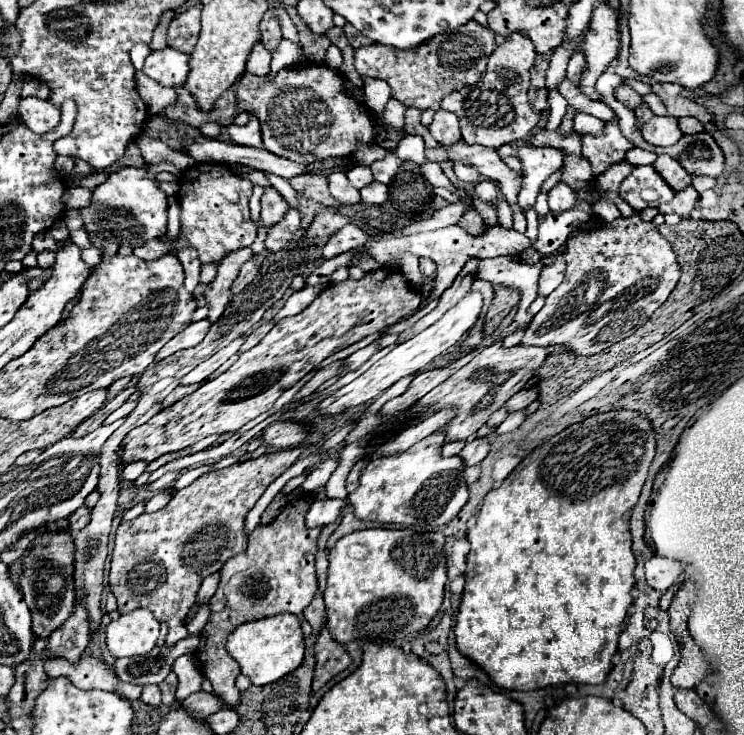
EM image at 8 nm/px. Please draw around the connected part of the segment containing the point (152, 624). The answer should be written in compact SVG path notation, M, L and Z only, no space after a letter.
M146 608L132 610L106 628L106 644L114 658L150 652L158 640L158 620Z

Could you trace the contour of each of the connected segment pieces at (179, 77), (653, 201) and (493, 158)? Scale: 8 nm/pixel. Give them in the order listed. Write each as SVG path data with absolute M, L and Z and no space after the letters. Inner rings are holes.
M164 48L160 52L152 52L146 62L142 72L156 80L158 84L166 86L166 88L176 88L176 86L184 86L186 78L188 78L188 56L182 52L174 52L170 48Z
M638 166L624 178L618 188L618 194L624 202L628 202L634 210L642 212L650 206L666 204L674 198L670 186L664 186L662 176L652 166Z
M458 142L448 148L448 158L450 162L464 162L472 168L476 168L482 176L502 184L502 194L510 208L514 210L514 228L518 232L524 232L526 228L526 218L518 208L518 192L522 188L522 174L514 172L508 168L496 150L484 150L484 146L466 146L466 142Z

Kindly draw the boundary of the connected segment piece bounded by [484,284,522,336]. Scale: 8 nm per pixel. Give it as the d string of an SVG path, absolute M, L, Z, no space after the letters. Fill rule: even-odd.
M494 286L494 300L484 320L484 336L494 334L494 330L502 324L502 320L518 306L522 292L508 286Z

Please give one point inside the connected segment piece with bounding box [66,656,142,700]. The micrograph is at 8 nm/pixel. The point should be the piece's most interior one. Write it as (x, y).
(90, 672)

